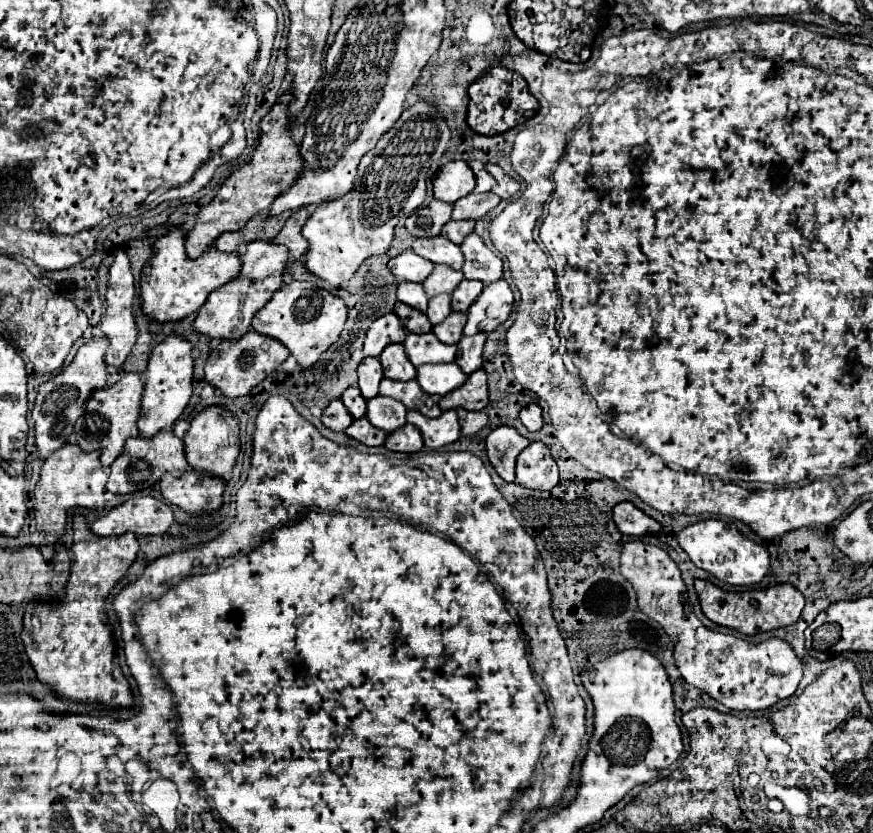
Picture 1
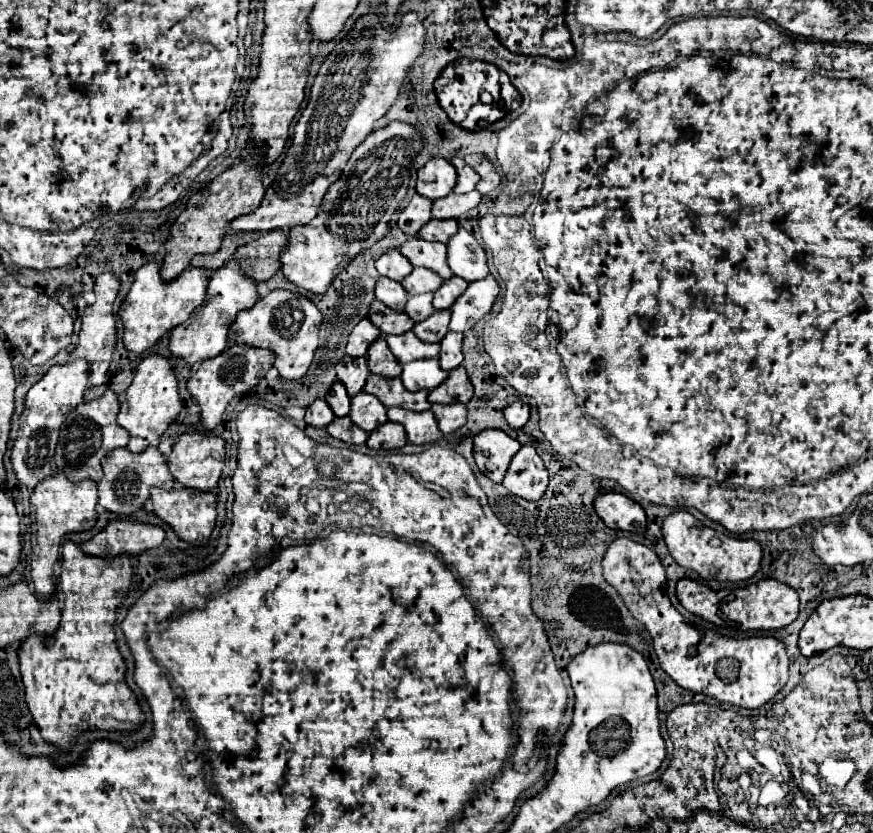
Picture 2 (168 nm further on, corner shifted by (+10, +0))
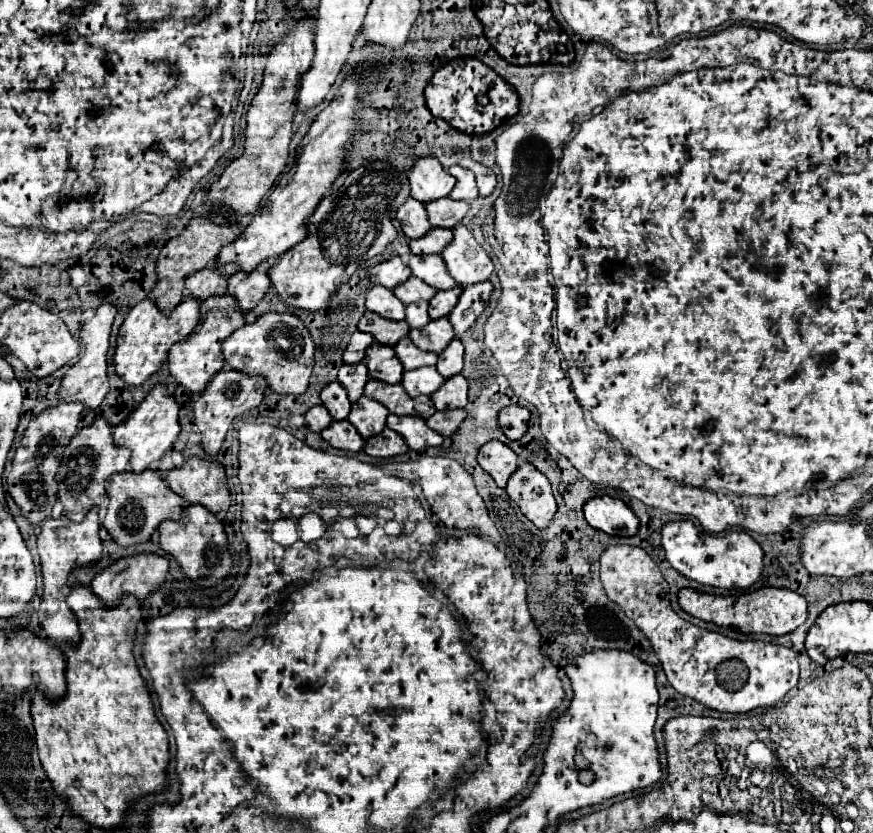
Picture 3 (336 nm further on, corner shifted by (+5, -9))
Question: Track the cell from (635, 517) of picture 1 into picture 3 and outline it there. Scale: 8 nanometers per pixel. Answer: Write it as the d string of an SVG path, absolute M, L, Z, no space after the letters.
M594 496L584 504L586 522L614 536L634 536L638 530L638 518L634 512L618 498Z

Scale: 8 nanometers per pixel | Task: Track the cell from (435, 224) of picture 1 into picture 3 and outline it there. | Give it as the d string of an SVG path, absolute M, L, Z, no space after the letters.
M408 198L396 210L396 218L398 218L398 222L408 238L420 238L430 230L430 222L428 222L424 204L414 200L414 198Z

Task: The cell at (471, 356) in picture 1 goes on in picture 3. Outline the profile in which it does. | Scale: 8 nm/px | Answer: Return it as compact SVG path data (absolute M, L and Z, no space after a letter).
M452 340L440 354L436 368L444 378L452 378L462 372L462 358L464 358L464 346L460 340Z

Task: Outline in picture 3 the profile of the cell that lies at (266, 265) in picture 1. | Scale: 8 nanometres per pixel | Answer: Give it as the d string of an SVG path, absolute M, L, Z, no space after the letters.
M212 296L206 298L200 304L200 320L196 330L188 336L188 340L182 340L174 344L168 352L168 370L174 376L178 384L182 384L190 394L202 394L206 390L210 378L218 374L224 368L224 356L222 356L222 342L238 328L244 326L244 314L238 310L238 304L232 296Z

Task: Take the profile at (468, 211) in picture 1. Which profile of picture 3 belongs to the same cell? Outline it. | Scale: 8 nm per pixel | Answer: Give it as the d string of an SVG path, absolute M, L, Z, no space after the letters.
M440 198L440 200L428 202L424 206L428 212L430 224L440 226L440 228L454 228L470 208L468 202L456 202L450 198Z

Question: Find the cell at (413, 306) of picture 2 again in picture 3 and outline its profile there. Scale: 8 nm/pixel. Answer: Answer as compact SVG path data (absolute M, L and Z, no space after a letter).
M414 302L406 306L406 322L410 328L422 328L430 322L428 316L428 302Z

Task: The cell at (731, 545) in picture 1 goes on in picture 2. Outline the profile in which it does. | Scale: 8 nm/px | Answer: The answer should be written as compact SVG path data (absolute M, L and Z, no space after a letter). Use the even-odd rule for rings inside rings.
M675 511L663 521L663 537L667 543L669 553L673 559L695 573L699 573L703 579L715 579L715 581L743 581L757 573L761 565L761 547L753 539L737 539L723 531L703 527L697 517L693 517L689 511ZM713 539L719 539L719 545L711 545Z

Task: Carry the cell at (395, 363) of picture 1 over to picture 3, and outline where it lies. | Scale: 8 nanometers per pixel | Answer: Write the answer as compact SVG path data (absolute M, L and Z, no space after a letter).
M374 342L366 350L364 364L368 366L370 378L376 378L376 380L382 380L382 382L388 382L388 384L398 384L402 380L404 368L398 362L398 358L396 358L396 354L390 346Z

